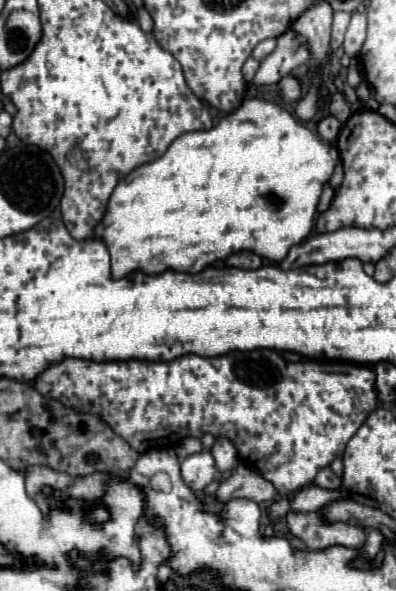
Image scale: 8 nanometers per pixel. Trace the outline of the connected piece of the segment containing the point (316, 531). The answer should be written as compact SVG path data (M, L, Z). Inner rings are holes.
M290 512L286 516L290 532L304 540L310 550L326 550L330 546L344 546L360 550L366 542L366 532L360 526L348 524L324 524L320 512L310 514L296 514Z

